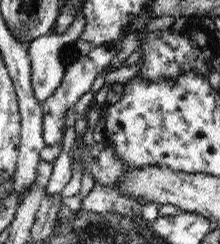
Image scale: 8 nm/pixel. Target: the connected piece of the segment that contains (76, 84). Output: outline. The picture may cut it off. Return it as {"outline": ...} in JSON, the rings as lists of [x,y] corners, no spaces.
{"outline":[[[117,43],[117,46],[95,46],[95,49],[91,49],[87,55],[82,53],[78,60],[64,69],[61,85],[55,89],[56,93],[53,93],[51,98],[41,103],[41,109],[43,110],[43,139],[47,147],[49,145],[53,147],[53,145],[64,141],[66,131],[65,115],[67,115],[67,111],[73,108],[84,94],[90,92],[97,75],[110,65],[114,55],[120,53],[121,48],[122,43]]]}

